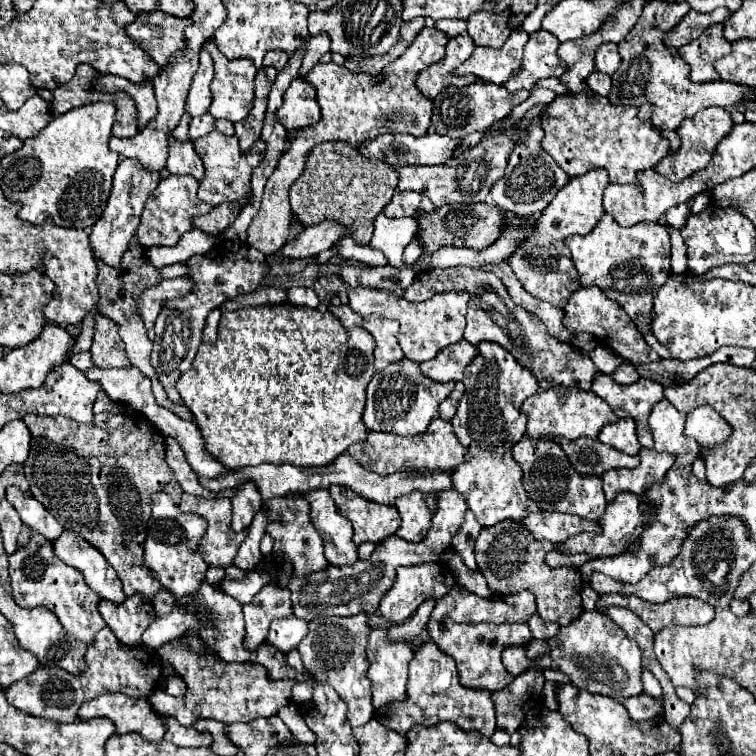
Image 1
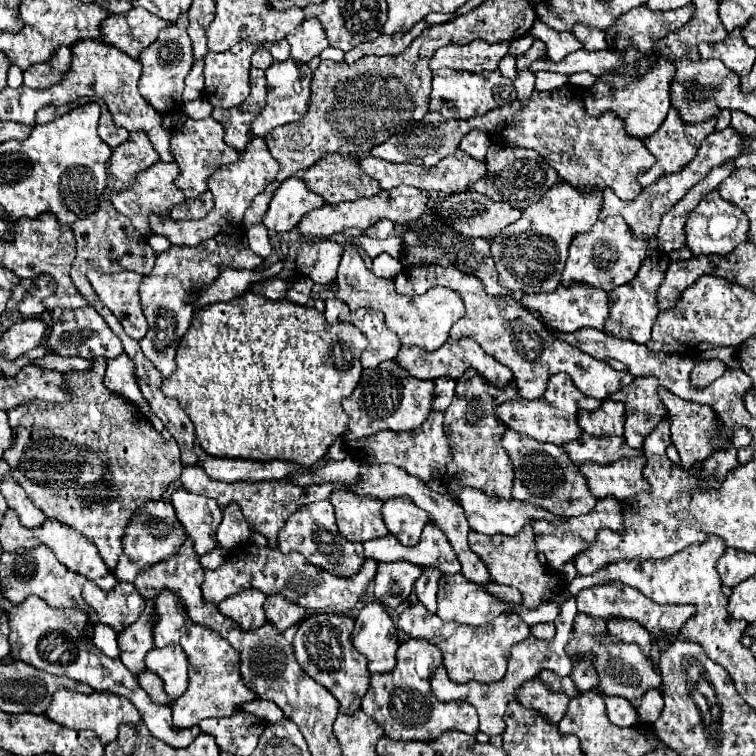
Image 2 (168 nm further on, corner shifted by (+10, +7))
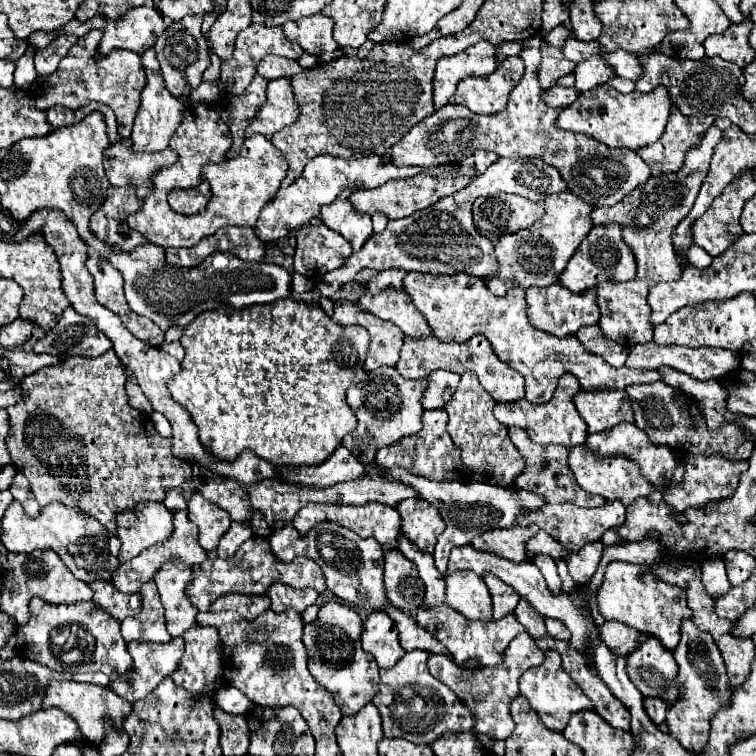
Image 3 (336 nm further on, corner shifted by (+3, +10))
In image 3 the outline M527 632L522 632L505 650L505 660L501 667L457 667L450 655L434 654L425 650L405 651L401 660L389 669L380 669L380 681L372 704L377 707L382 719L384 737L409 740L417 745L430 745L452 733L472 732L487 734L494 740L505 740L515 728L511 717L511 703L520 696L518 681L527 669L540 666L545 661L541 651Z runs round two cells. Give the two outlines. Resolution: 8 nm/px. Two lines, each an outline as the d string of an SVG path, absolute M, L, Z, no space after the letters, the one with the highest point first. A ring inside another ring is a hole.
M527 632L518 635L505 650L505 660L501 667L460 668L453 663L450 655L434 654L428 661L429 673L442 684L446 684L476 716L474 733L487 734L493 741L505 740L515 728L510 708L513 700L520 696L518 681L527 669L540 666L546 658L545 652L537 647L535 641Z
M408 650L393 668L380 669L379 688L372 704L381 715L384 737L430 745L448 734L474 731L476 716L446 684L429 673L431 655L425 650Z

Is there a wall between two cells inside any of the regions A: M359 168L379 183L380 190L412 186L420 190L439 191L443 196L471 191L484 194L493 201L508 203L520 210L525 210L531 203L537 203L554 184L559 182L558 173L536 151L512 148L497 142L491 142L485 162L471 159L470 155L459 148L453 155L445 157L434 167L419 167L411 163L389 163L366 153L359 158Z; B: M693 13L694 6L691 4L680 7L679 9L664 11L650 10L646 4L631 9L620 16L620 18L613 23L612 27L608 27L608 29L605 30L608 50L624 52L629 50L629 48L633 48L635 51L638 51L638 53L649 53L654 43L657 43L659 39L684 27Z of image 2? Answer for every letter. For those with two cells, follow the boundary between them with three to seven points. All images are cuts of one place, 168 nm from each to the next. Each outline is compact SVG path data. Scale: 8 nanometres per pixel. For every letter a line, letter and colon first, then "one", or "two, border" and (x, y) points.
A: two, border (485, 161), (485, 174), (471, 182), (466, 187), (467, 190)
B: one

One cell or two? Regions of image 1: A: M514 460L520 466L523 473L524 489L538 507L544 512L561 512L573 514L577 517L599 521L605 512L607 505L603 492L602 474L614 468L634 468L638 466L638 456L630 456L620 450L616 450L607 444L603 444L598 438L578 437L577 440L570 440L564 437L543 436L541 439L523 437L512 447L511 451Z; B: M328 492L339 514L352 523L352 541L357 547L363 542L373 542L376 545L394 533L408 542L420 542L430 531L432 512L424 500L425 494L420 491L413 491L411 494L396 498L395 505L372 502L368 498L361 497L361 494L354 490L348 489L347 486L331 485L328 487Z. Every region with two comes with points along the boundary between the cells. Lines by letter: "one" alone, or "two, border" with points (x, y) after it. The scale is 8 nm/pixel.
A: two, border (541, 439), (546, 438), (556, 442), (566, 454), (571, 465), (580, 473), (600, 477)
B: two, border (395, 505), (394, 507), (400, 518), (400, 525), (395, 532)

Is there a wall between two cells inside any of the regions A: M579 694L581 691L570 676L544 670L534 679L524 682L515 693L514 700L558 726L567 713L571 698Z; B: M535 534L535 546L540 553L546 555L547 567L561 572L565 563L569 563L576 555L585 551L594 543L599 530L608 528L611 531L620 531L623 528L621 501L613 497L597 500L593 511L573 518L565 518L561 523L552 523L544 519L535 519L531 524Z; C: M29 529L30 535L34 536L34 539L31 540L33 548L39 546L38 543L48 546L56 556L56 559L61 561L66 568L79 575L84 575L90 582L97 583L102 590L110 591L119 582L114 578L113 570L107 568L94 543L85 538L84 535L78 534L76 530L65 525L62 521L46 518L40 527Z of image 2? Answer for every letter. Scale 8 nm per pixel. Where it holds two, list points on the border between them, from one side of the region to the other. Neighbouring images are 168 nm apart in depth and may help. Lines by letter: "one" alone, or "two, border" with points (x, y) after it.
A: two, border (537, 677), (551, 689), (561, 690), (571, 697)
B: one
C: one

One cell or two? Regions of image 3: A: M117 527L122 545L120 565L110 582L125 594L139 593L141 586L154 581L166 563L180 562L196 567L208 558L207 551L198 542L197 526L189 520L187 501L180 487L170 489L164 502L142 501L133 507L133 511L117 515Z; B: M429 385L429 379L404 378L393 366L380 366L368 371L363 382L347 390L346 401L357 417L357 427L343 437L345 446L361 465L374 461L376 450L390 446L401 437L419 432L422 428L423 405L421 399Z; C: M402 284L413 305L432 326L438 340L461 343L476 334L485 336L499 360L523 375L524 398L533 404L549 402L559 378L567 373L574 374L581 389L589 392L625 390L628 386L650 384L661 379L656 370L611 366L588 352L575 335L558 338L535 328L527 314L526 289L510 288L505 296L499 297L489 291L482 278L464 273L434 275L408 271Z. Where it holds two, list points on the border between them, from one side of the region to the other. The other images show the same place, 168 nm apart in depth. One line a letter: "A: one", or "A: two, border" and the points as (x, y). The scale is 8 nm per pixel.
A: two, border (162, 503), (173, 513), (173, 529), (169, 537), (120, 564)
B: one
C: one

